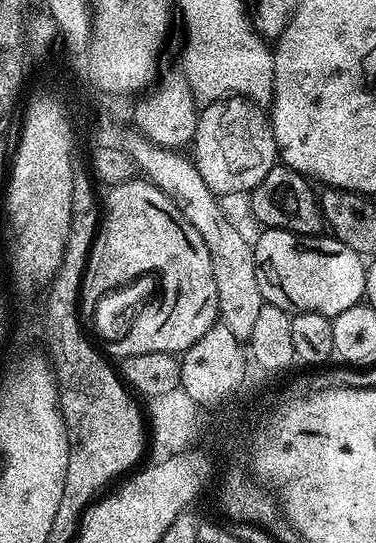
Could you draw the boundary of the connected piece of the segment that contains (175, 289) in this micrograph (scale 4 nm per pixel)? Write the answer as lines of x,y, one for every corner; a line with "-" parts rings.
135,178
124,182
123,184
113,185
109,189
110,192
104,196
104,203
100,208
100,219
98,222
98,233
94,235
94,241
90,247
88,254
88,262
86,269
82,275
82,287
80,289
80,312
90,312
92,302
88,298
96,298
104,288
110,288
114,284
138,284
140,292
136,294
144,294
144,296
154,296
152,298
152,336
148,346
144,346
144,354
156,354
157,352
173,352
181,354
186,352
200,338
204,338
204,334
219,319
218,315
218,295
216,294
216,278
212,274
212,258
208,254
208,246
204,246
204,238
200,238
200,230
196,230
196,226
192,226
192,222
188,222
188,218
184,218
184,214
180,214
180,210
176,210
176,206
166,195
150,183
146,178

